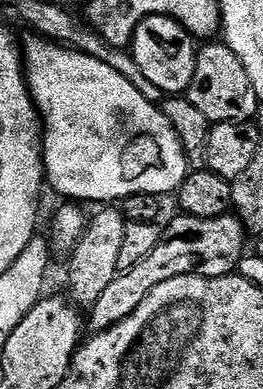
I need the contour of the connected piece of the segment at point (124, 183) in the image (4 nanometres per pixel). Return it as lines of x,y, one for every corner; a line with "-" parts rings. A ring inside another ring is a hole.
30,34
20,51
30,96
44,125
42,163
49,187
51,184
67,201
95,200
98,206
127,200
132,194
166,198
169,192
170,195
177,193
188,175
186,152
182,149
184,141
176,138
176,130
172,130
159,105
148,102
128,78
112,70
112,66
104,66
104,62
92,58
84,50

